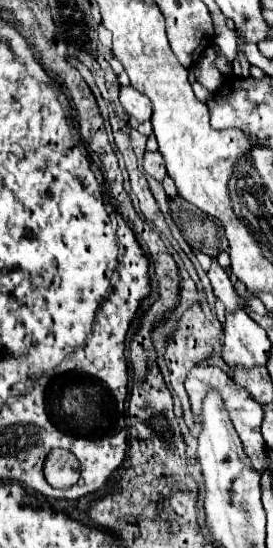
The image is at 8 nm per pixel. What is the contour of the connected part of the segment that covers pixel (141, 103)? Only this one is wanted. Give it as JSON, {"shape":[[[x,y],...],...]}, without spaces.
{"shape":[[[133,85],[121,87],[119,99],[121,99],[121,105],[127,111],[127,115],[131,119],[135,119],[137,123],[151,119],[151,101],[143,93],[139,93]]]}

